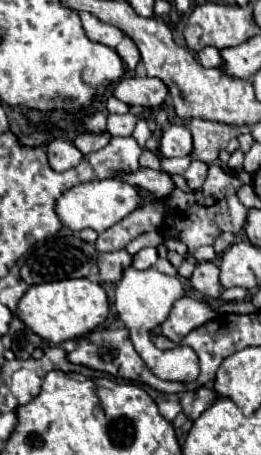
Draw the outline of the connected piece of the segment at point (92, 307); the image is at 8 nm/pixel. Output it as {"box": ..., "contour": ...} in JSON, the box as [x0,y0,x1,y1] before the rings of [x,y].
{"box":[17,279,109,343],"contour":[[[65,279],[31,285],[17,303],[17,315],[41,339],[51,343],[63,343],[69,339],[83,337],[89,331],[101,327],[109,315],[109,303],[105,289],[99,283],[93,283],[89,279]]]}

